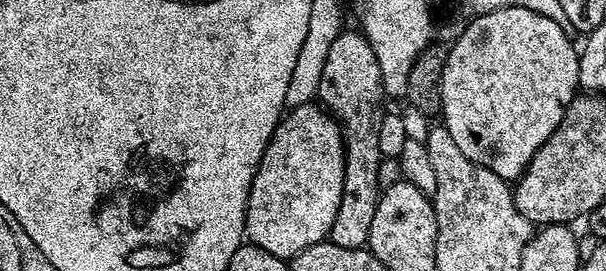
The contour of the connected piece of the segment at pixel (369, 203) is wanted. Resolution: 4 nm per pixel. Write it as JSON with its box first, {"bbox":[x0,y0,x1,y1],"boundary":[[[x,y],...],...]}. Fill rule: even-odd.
{"bbox":[317,30,384,248],"boundary":[[[343,30],[332,42],[328,50],[328,58],[324,61],[324,74],[318,87],[317,99],[336,117],[342,126],[342,141],[346,147],[346,161],[344,162],[344,190],[340,198],[340,210],[336,210],[336,222],[332,222],[332,230],[328,237],[329,243],[345,248],[366,248],[372,230],[372,217],[376,214],[376,206],[380,189],[378,175],[383,154],[379,147],[379,131],[383,109],[378,109],[384,101],[382,79],[380,78],[380,62],[368,42],[368,38],[361,31]]]}

